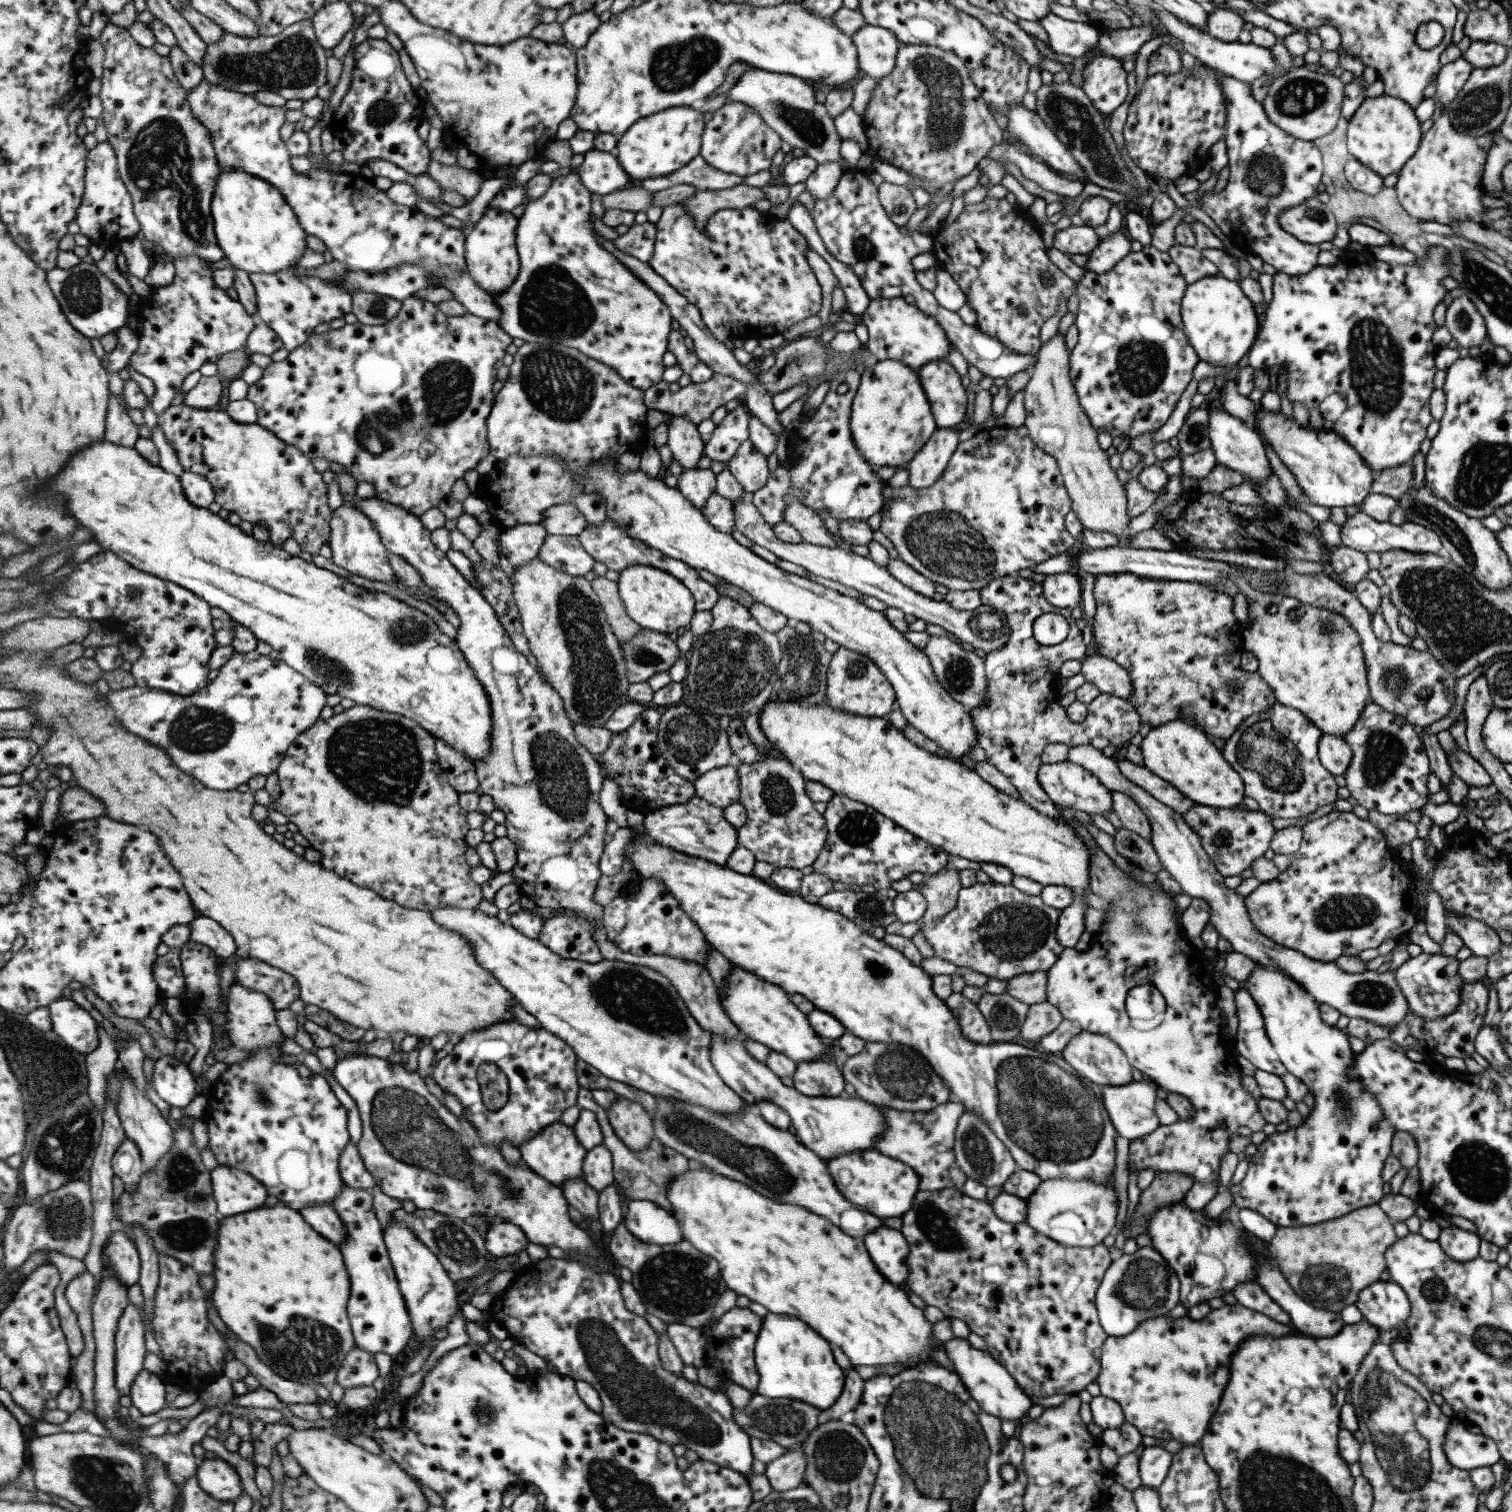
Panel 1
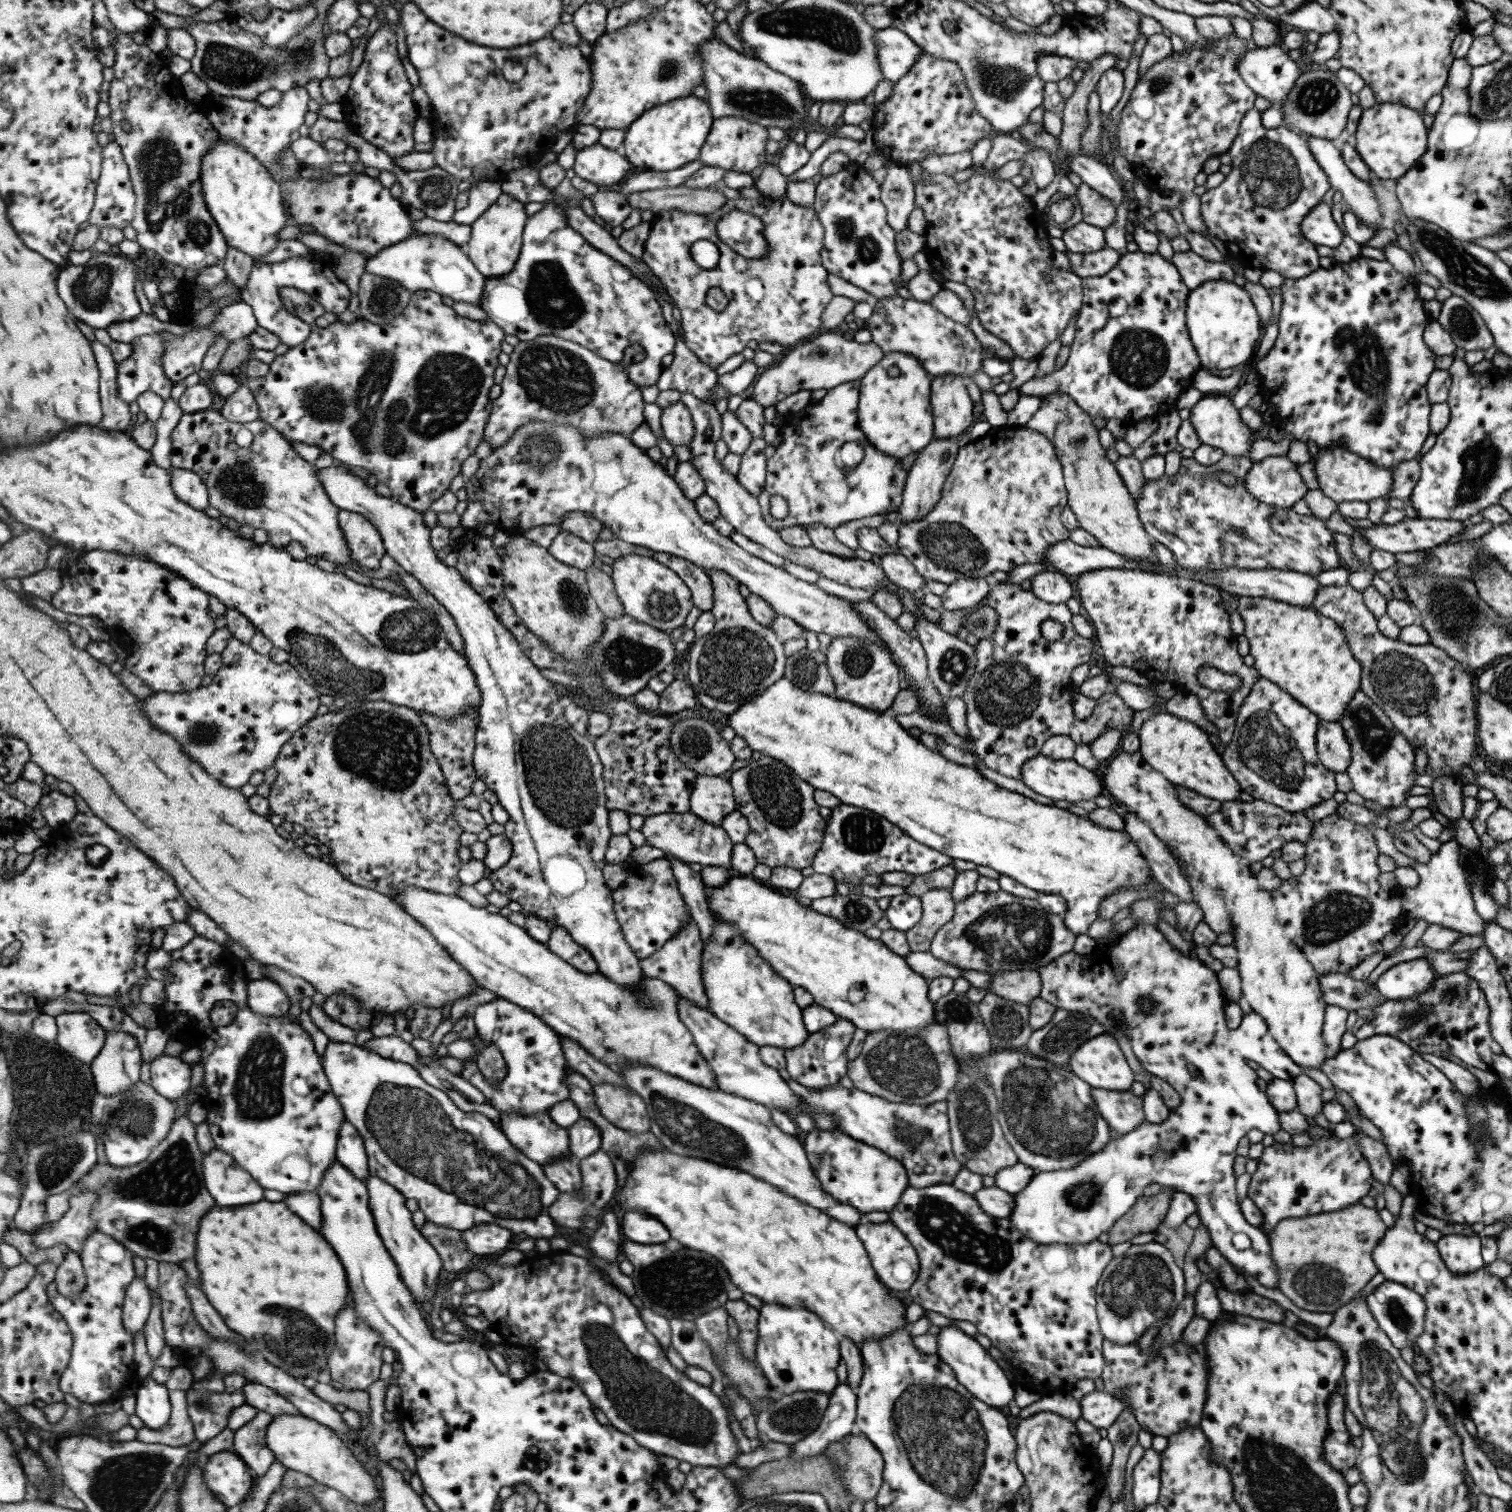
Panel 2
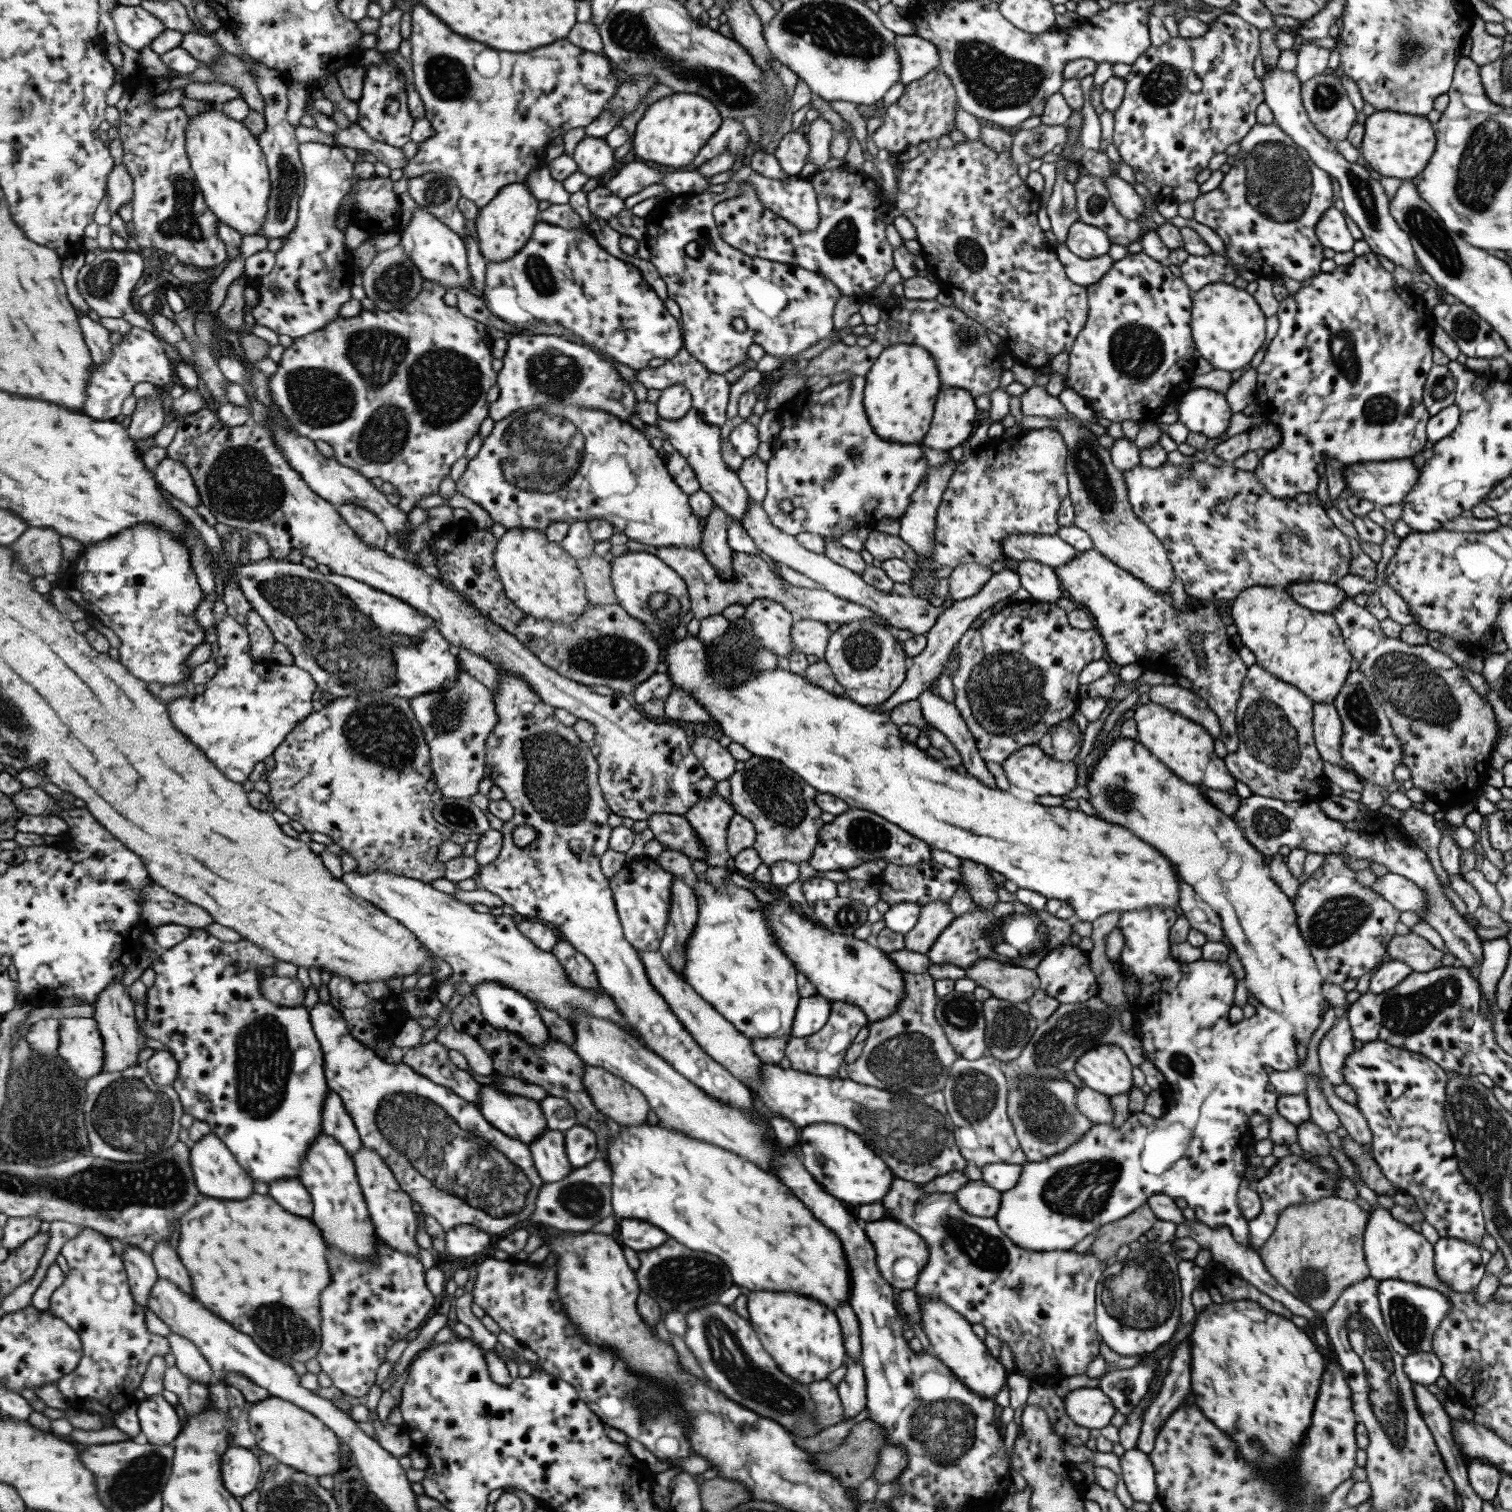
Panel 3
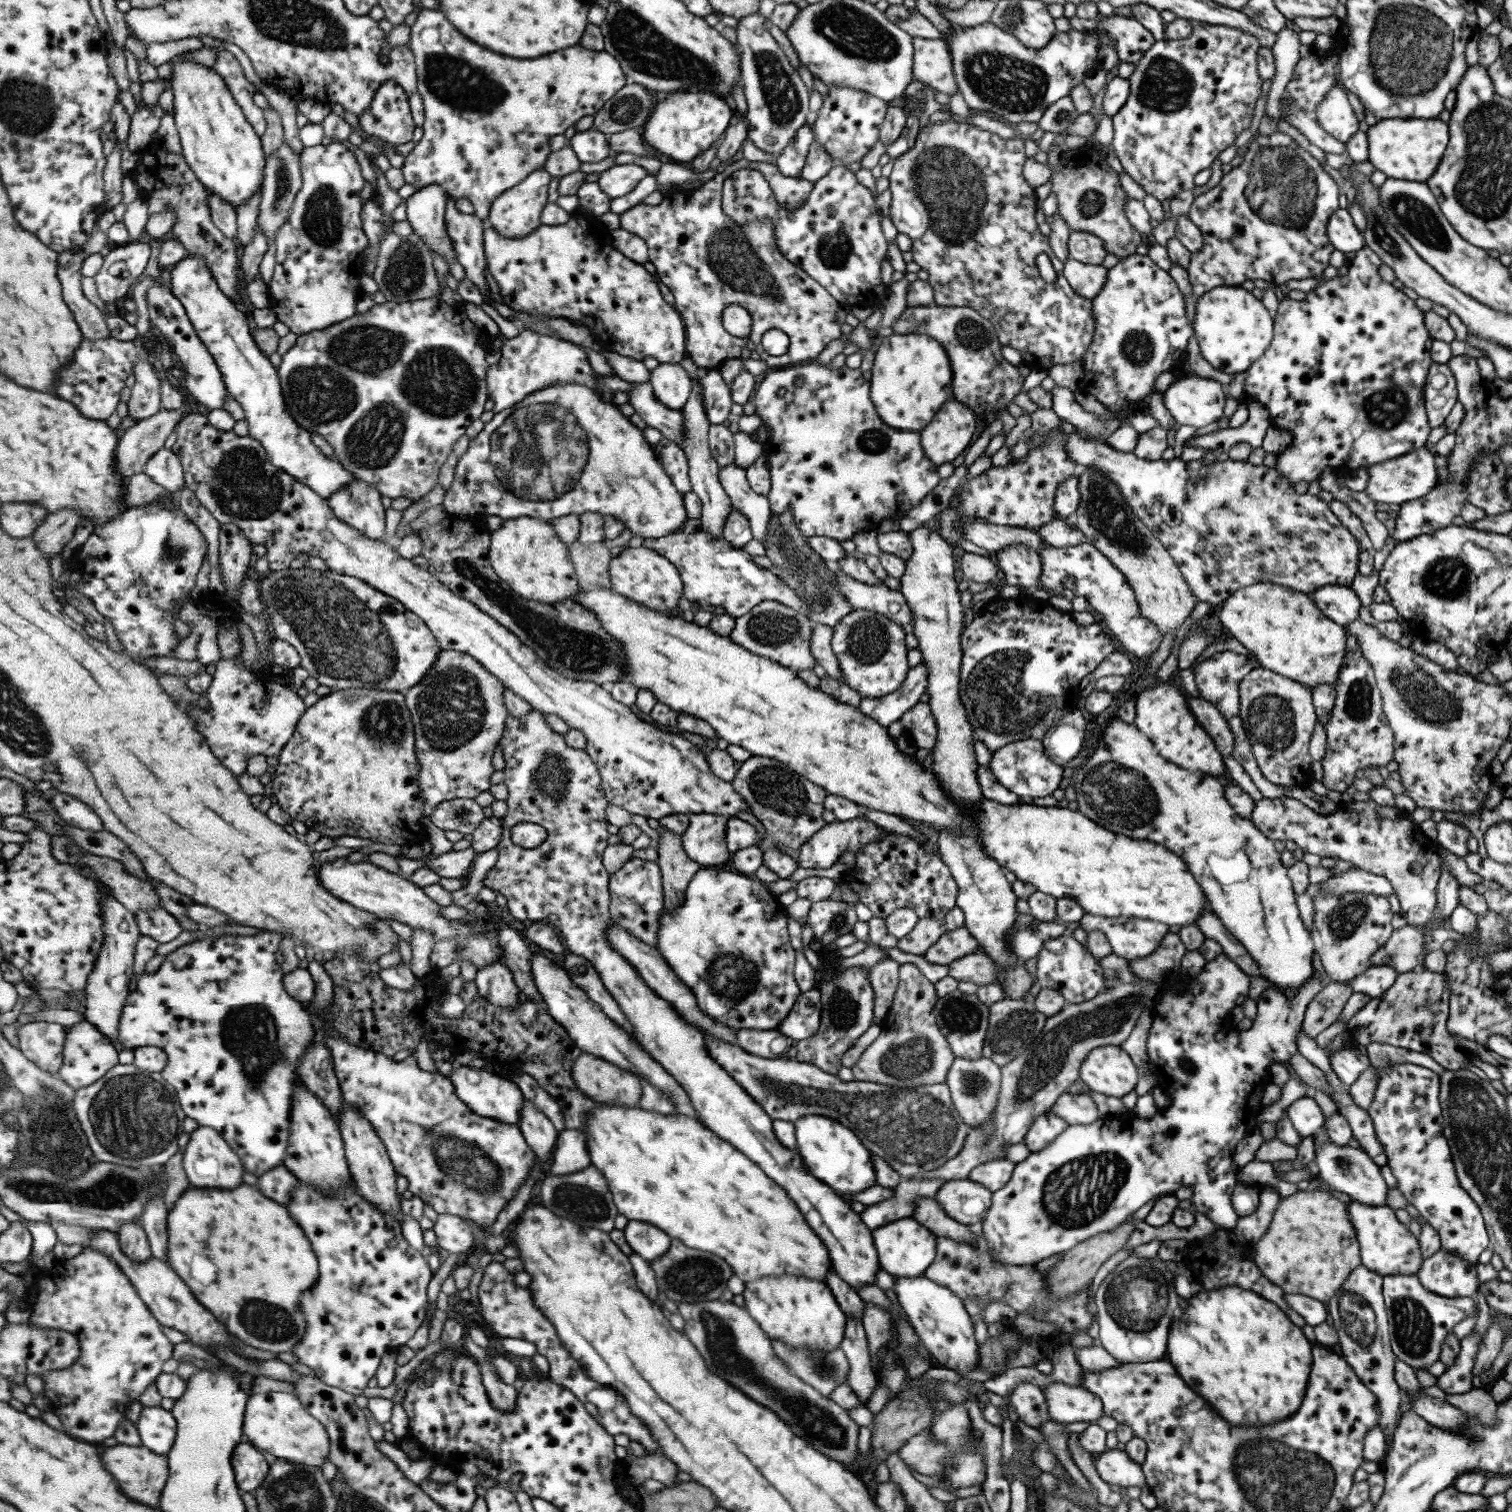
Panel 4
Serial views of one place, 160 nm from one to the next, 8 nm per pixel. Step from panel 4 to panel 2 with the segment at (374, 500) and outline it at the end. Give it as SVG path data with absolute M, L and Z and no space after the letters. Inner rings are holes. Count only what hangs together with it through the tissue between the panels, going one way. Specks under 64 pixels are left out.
M341 509L339 517L353 559L364 568L379 568L381 558L387 553L380 530L365 515L350 510Z

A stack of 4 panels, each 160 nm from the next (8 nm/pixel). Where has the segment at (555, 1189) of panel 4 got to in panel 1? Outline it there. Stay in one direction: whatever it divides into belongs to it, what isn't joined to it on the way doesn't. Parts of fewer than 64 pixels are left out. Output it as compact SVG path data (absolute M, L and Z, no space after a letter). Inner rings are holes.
M602 1144L590 1148L584 1156L582 1179L597 1192L615 1182L611 1152Z

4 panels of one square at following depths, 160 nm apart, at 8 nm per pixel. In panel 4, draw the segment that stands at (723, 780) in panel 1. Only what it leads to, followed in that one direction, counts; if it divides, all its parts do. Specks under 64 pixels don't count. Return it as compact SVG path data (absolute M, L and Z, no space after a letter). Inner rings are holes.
M705 813L687 814L688 825L680 836L685 854L698 865L718 867L729 858L725 827L727 817Z

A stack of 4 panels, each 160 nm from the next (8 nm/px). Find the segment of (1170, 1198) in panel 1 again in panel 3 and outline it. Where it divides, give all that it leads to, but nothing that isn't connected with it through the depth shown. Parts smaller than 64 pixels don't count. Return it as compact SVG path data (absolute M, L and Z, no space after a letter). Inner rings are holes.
M1141 1203L1131 1214L1097 1228L1095 1240L1083 1253L1095 1255L1100 1261L1105 1262L1115 1255L1119 1246L1137 1240L1141 1234L1144 1235L1155 1221L1155 1215L1148 1204Z

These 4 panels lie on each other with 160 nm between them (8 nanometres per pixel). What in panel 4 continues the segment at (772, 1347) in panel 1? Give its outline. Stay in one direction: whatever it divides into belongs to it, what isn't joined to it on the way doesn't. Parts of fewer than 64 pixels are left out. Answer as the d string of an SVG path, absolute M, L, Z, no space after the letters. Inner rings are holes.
M759 1278L745 1282L744 1309L770 1340L780 1340L790 1348L806 1346L827 1352L838 1347L844 1333L845 1315L835 1302L829 1287L814 1278Z

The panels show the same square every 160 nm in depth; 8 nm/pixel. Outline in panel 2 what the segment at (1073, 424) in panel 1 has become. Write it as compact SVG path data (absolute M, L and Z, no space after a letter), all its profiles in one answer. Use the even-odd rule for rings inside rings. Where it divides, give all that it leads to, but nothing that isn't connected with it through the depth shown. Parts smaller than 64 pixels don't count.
M1058 390L1039 396L1038 399L1040 403L1037 412L1033 414L1032 418L1029 418L1024 427L1028 427L1039 434L1045 434L1045 438L1053 444L1056 459L1059 460L1062 468L1062 478L1066 490L1066 505L1073 512L1078 527L1096 538L1099 547L1105 548L1109 552L1117 554L1117 556L1121 554L1129 562L1135 562L1138 565L1144 565L1145 563L1156 565L1157 559L1155 559L1155 553L1153 553L1153 544L1141 526L1141 522L1139 522L1136 502L1121 481L1115 470L1115 465L1107 459L1106 450L1099 444L1098 429L1093 426L1090 416L1085 414L1072 398Z

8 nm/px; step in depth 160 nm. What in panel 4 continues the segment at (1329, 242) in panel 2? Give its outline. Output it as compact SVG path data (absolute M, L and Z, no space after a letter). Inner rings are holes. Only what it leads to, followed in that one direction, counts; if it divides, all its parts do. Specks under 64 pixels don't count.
M1335 210L1326 223L1326 235L1331 246L1339 252L1355 252L1364 246L1362 233L1353 224L1347 210Z

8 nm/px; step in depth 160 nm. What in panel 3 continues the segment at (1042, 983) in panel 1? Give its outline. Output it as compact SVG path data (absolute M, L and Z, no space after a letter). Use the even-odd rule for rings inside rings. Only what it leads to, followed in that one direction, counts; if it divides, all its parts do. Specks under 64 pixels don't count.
M981 959L965 969L965 976L990 992L990 996L1012 1003L1026 1001L1040 988L1033 969L1005 965L992 959Z

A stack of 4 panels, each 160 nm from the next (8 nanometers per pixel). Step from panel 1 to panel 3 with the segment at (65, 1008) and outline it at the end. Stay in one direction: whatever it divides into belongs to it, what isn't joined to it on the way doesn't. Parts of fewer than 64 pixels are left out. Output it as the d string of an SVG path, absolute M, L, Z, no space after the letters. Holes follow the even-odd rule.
M95 1017L62 1018L60 1041L59 1053L78 1077L87 1081L101 1074L106 1052Z

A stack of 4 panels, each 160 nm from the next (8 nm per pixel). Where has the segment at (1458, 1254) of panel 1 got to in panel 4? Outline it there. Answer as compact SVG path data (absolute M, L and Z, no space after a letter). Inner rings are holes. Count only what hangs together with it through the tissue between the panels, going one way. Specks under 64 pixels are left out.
M1441 1248L1421 1261L1415 1276L1425 1290L1445 1298L1473 1297L1480 1285L1476 1265Z

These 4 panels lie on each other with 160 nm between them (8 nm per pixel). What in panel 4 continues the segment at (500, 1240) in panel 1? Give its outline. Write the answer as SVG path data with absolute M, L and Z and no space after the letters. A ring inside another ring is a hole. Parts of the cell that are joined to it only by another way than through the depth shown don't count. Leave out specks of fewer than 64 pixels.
M440 1214L433 1230L437 1236L437 1246L449 1254L463 1254L476 1246L472 1224L464 1218Z

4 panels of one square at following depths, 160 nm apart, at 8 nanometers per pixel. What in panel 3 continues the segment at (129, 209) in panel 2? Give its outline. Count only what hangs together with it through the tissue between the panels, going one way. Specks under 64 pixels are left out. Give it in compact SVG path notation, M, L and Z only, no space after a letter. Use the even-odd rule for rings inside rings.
M125 163L117 164L108 178L109 211L119 214L121 206L129 204L134 197L133 175Z

